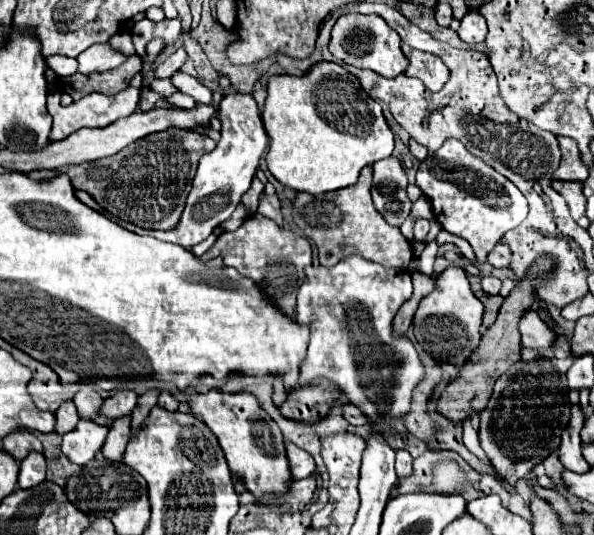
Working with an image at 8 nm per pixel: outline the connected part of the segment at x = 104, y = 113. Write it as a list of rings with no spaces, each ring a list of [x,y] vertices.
[[[131,85],[127,89],[115,93],[115,95],[99,95],[99,93],[85,95],[83,99],[71,103],[69,107],[63,107],[59,103],[59,93],[57,91],[51,91],[49,97],[47,97],[47,107],[49,107],[49,113],[53,115],[51,141],[61,141],[61,139],[69,137],[71,133],[79,131],[81,127],[107,127],[113,121],[129,117],[131,113],[135,113],[137,111],[137,103],[139,103],[139,89],[135,89]]]

